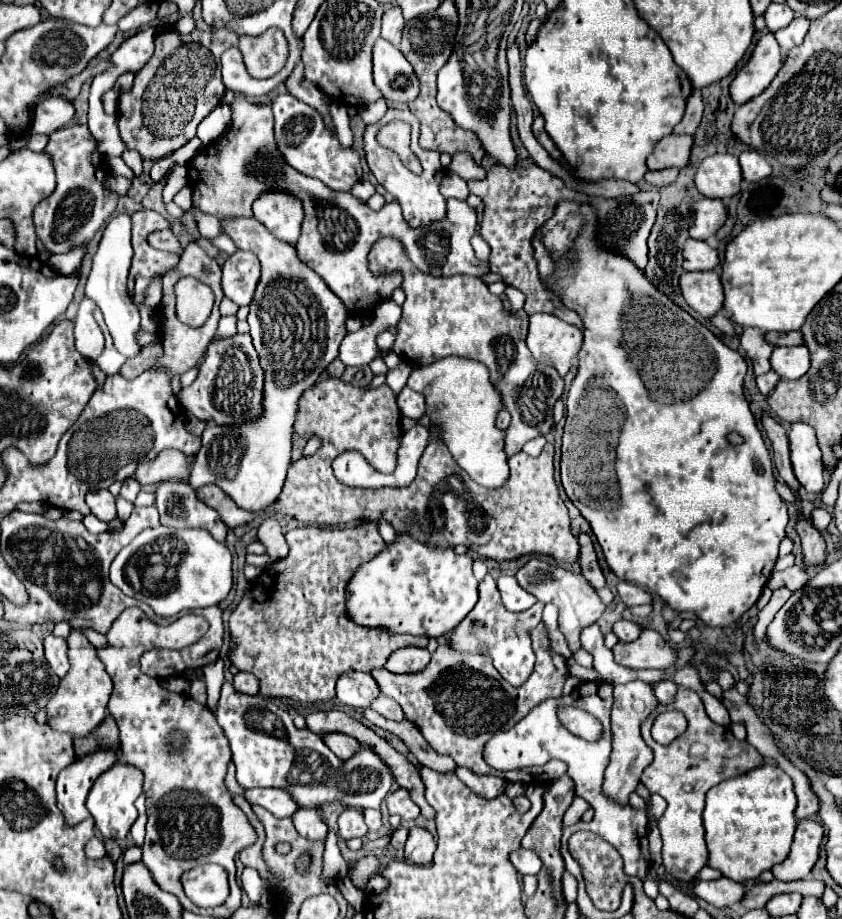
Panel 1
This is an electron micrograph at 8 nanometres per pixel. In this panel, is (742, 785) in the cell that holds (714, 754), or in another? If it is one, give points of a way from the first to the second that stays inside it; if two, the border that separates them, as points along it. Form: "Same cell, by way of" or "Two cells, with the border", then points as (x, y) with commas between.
Two cells, with the border (709, 858), (702, 817), (707, 792), (711, 788), (717, 787), (721, 782), (741, 774), (746, 774), (749, 770), (754, 770), (763, 763)

